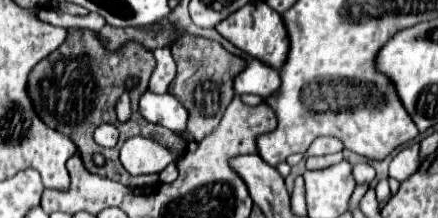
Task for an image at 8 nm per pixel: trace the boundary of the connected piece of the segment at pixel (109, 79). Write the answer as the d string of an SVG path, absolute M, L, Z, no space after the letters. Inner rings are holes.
M66 28L66 30L70 32L70 36L66 36L64 44L58 50L54 50L50 56L46 56L46 60L38 62L34 66L34 72L30 72L28 92L30 92L30 100L34 104L34 110L44 120L46 126L66 134L76 144L78 154L80 154L88 172L98 174L102 178L116 180L116 182L130 186L130 188L158 184L158 174L132 176L122 168L122 164L118 160L118 150L124 144L124 140L130 136L146 136L146 138L154 138L156 142L162 142L166 146L182 148L182 140L178 140L178 136L174 132L170 132L168 128L150 124L138 112L138 98L148 90L148 80L150 80L150 74L156 66L152 50L144 48L140 42L128 40L122 48L118 48L116 52L110 52L100 44L94 30L86 30L86 28ZM128 76L140 76L140 80L130 90L132 118L130 118L130 122L120 124L116 120L114 104L116 104L118 96L126 90L126 78ZM104 122L116 124L116 128L120 132L120 140L114 148L102 148L92 138L94 130ZM96 152L102 152L106 156L106 164L102 168L94 166L94 162L92 162L92 154L96 154Z

